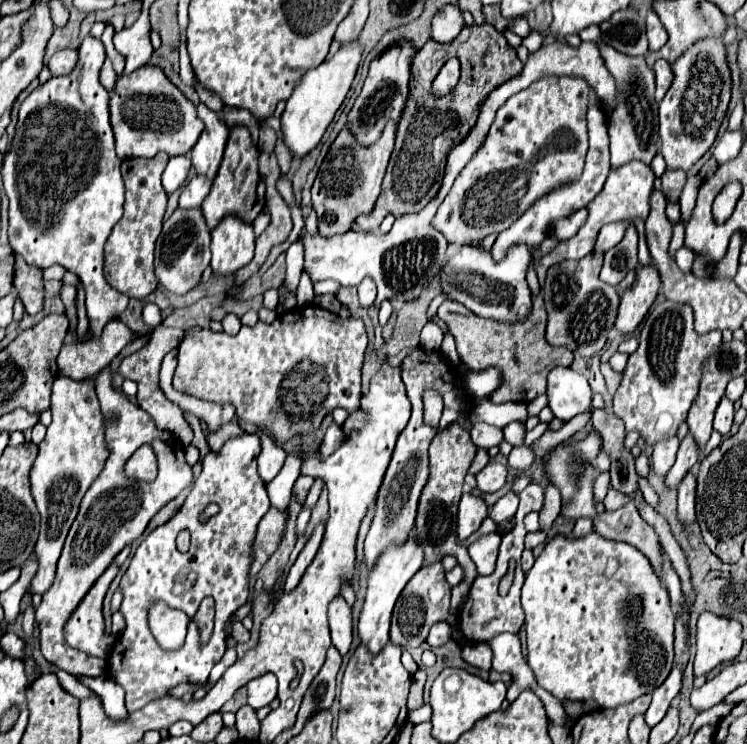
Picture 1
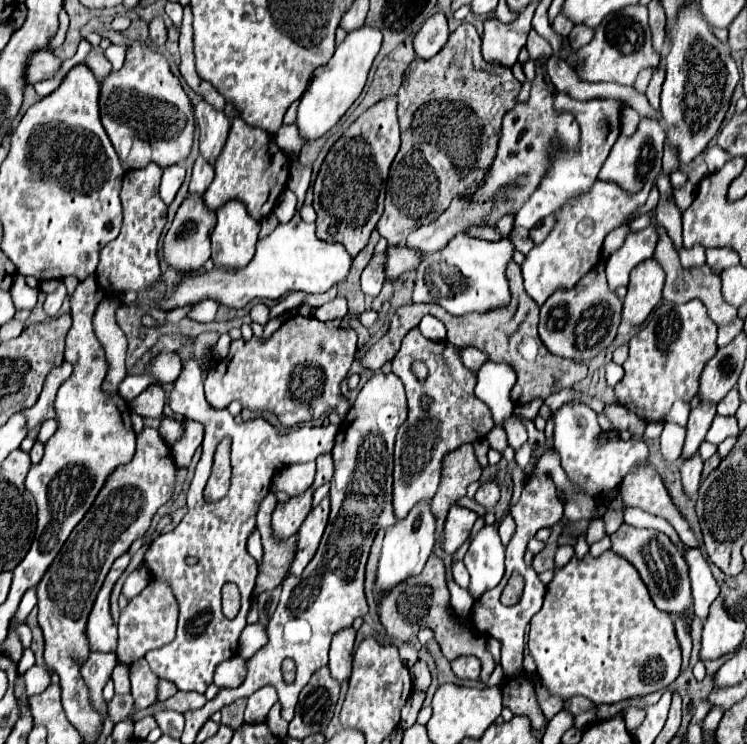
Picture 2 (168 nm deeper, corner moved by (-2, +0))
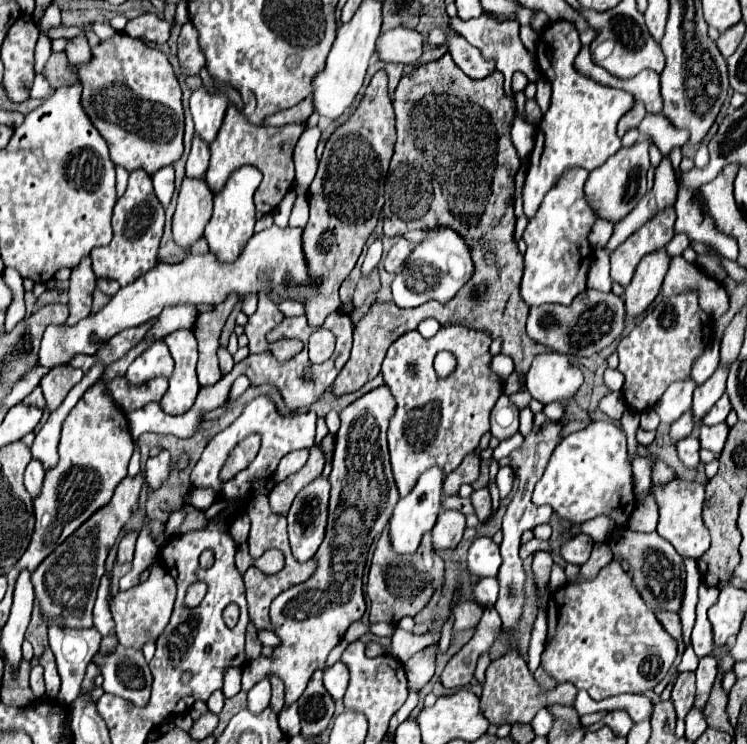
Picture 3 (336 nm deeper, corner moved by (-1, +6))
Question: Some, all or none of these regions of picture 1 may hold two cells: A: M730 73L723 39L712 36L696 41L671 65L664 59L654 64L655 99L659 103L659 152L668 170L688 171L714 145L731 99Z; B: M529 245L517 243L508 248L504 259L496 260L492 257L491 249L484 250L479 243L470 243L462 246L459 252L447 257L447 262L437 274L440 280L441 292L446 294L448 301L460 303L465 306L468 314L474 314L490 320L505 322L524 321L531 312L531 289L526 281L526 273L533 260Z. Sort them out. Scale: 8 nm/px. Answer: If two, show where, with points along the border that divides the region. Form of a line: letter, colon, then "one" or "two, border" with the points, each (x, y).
A: two, border (671, 65), (670, 68), (673, 74), (671, 84), (659, 103)
B: one

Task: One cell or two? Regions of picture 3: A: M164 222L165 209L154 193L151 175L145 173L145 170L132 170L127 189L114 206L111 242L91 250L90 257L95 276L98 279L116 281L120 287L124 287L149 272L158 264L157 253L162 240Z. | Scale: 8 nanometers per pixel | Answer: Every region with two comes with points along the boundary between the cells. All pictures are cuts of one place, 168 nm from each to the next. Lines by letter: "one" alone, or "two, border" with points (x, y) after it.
A: one

